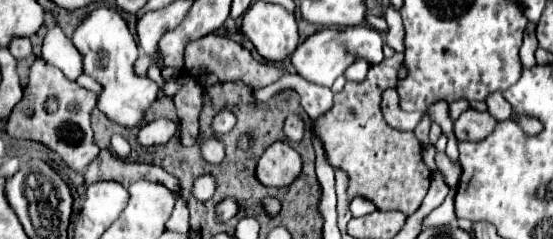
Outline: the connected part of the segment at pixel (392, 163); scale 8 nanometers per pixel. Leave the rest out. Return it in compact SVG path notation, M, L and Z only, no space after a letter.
M394 53L394 57L384 59L378 65L372 65L366 79L362 83L354 83L348 81L344 85L344 89L340 93L334 95L334 107L322 115L314 127L320 135L320 139L324 141L324 149L326 155L332 163L332 167L342 167L348 175L350 175L350 185L348 185L348 197L352 199L356 193L374 201L374 205L380 211L402 211L406 215L412 215L420 205L422 199L426 197L426 189L430 187L430 169L428 165L422 161L422 145L416 139L416 135L412 131L396 131L392 129L380 111L380 101L382 101L382 91L388 87L396 87L396 79L398 79L398 71L402 67L404 61L404 53Z

